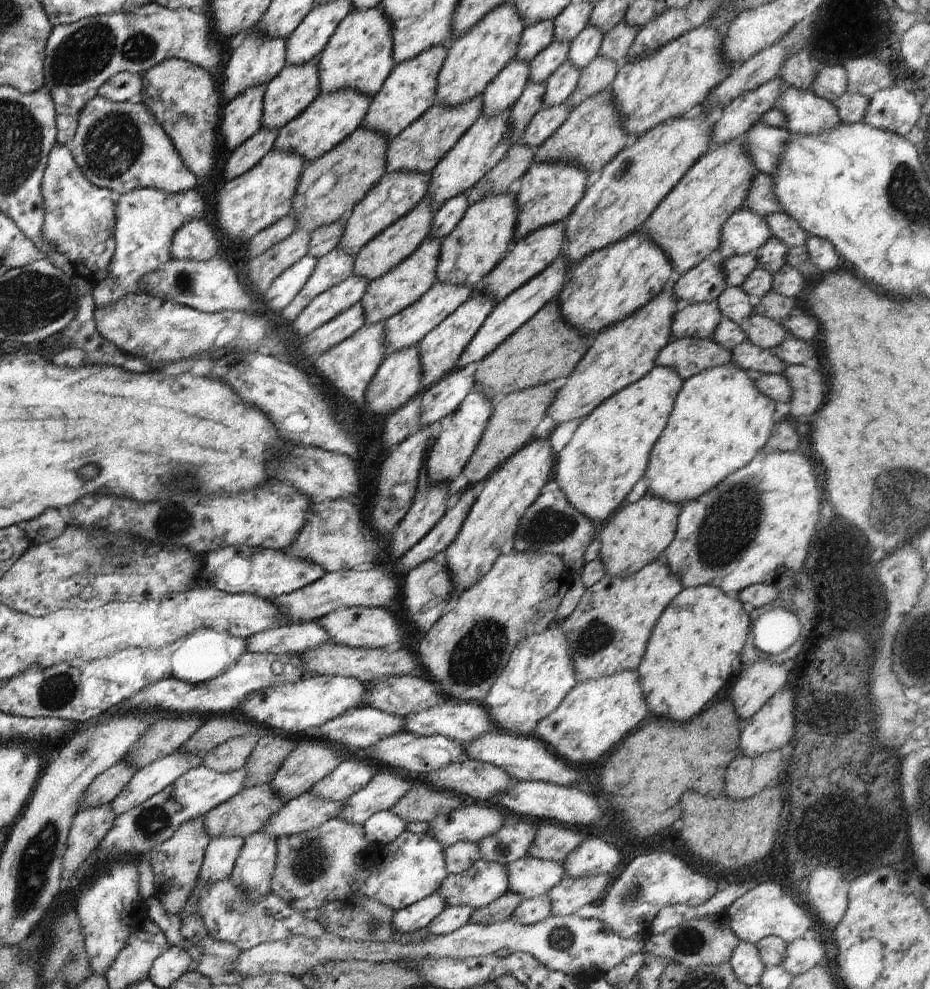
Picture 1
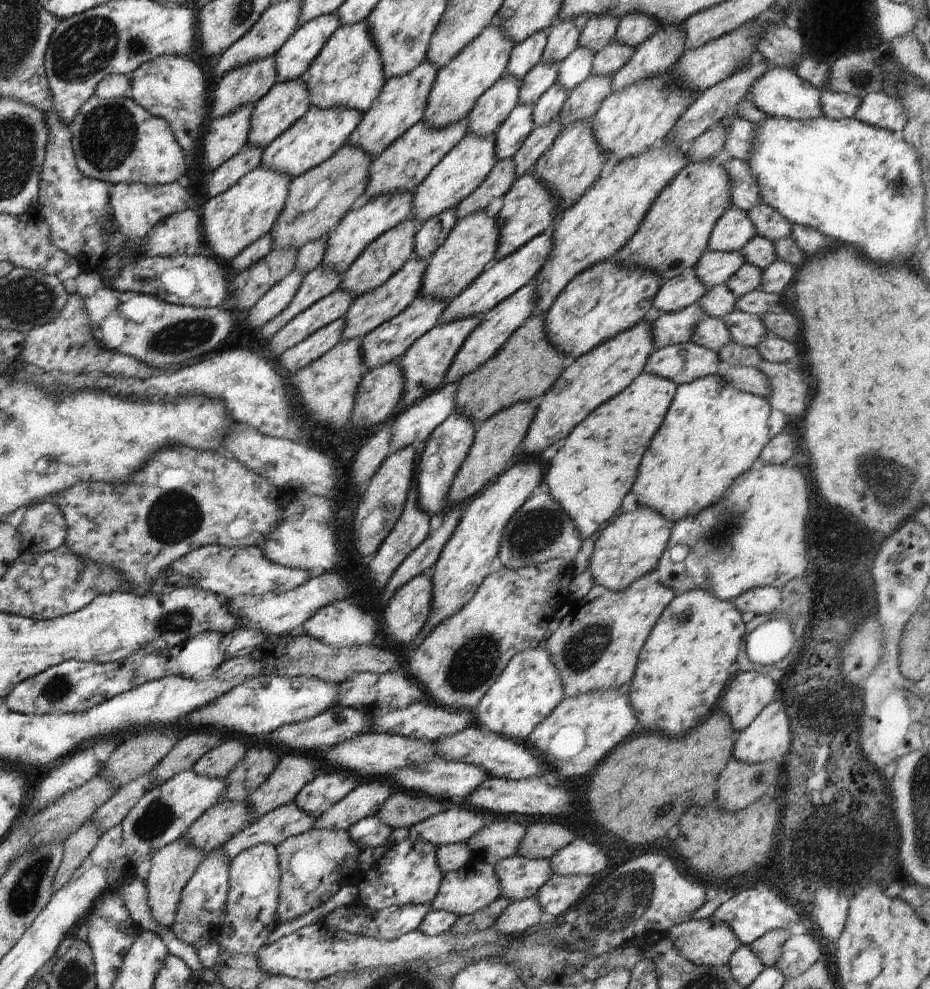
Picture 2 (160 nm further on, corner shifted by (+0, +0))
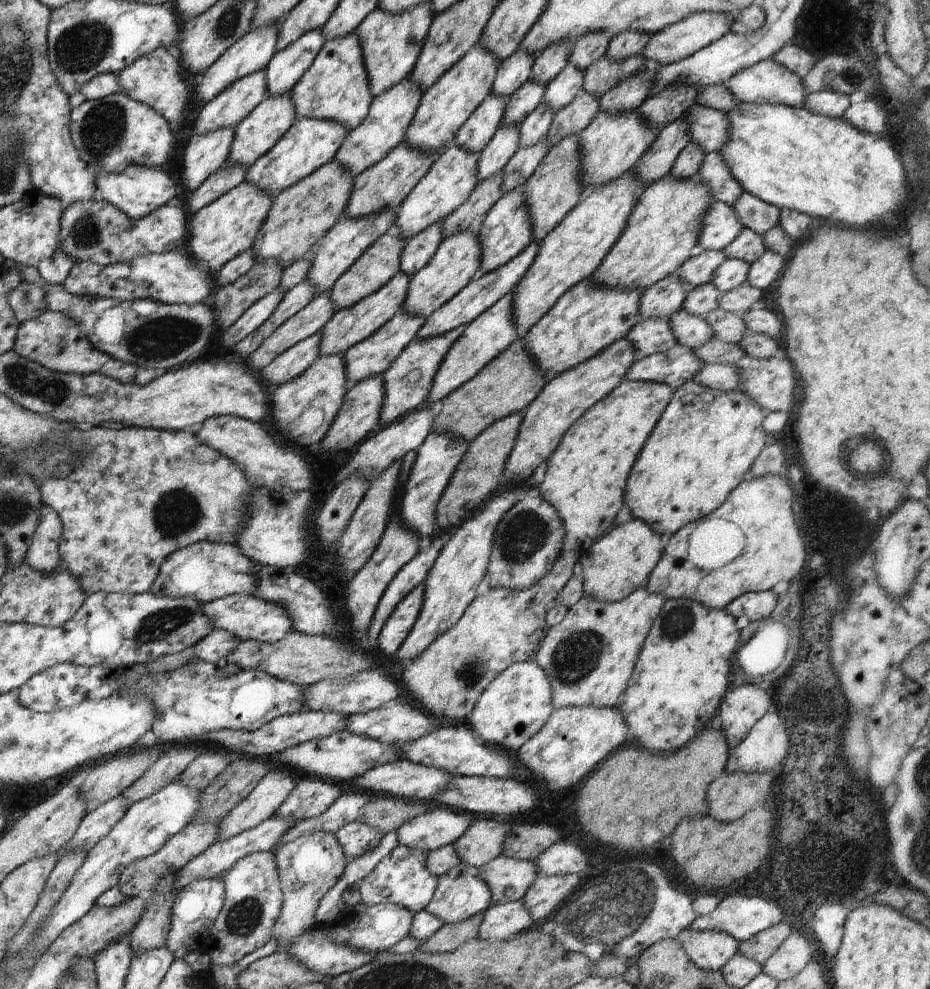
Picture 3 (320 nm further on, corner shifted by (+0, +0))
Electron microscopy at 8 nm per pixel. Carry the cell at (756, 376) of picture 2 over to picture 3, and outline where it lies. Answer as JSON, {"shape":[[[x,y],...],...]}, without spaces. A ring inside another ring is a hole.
{"shape":[[[707,364],[692,378],[692,381],[721,391],[738,390],[740,384],[739,370],[734,365]]]}

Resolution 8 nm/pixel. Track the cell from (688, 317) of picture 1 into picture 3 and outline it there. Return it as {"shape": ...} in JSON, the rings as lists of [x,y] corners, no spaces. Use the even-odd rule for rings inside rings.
{"shape":[[[642,318],[628,331],[626,339],[633,344],[637,359],[667,351],[678,344],[669,318]]]}

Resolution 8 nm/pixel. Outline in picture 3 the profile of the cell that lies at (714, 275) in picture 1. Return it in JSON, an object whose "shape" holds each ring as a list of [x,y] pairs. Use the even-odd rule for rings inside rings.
{"shape":[[[676,273],[663,278],[643,290],[639,302],[640,316],[646,319],[668,318],[681,309],[688,289],[690,287]]]}

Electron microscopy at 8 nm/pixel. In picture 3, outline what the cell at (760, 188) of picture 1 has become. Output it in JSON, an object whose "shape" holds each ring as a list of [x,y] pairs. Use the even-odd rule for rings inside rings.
{"shape":[[[706,153],[693,181],[703,184],[714,201],[731,204],[744,192],[741,184],[730,174],[724,159],[717,153]]]}

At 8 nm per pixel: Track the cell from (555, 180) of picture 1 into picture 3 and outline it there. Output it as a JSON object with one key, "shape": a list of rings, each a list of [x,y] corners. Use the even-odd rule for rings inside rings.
{"shape":[[[515,191],[504,193],[500,200],[486,213],[486,218],[481,223],[481,229],[477,235],[481,261],[476,276],[484,276],[484,274],[500,268],[519,255],[533,241],[531,222],[523,194]]]}

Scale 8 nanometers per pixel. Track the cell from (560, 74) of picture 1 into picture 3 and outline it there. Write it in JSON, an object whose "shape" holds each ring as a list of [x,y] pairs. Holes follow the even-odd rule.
{"shape":[[[540,103],[538,108],[528,115],[528,118],[519,124],[519,148],[526,148],[538,144],[544,140],[546,133],[550,130],[554,111]]]}

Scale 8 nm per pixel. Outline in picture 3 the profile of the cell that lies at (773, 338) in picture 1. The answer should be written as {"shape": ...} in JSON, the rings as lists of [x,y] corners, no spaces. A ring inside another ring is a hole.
{"shape":[[[720,308],[704,315],[704,320],[713,330],[714,337],[725,343],[736,343],[748,332],[747,326],[737,313],[729,313]]]}

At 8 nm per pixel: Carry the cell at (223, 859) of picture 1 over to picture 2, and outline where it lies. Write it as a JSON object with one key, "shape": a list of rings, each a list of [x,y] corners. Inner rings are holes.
{"shape":[[[216,848],[206,854],[193,877],[183,888],[175,921],[171,926],[172,932],[179,941],[194,945],[200,938],[208,936],[212,928],[219,925],[222,916],[224,916],[225,902],[229,891],[229,862],[230,859],[223,855],[221,848]]]}

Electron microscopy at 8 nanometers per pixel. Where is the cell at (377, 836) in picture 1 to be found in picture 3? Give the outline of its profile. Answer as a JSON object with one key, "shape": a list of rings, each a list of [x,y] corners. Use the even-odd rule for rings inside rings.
{"shape":[[[358,821],[348,823],[335,832],[335,837],[342,845],[347,864],[374,850],[381,843],[383,836],[379,830]]]}

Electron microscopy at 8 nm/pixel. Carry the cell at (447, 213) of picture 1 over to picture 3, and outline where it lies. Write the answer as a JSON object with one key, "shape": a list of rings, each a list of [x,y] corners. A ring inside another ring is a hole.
{"shape":[[[444,219],[434,222],[420,234],[412,236],[407,240],[402,258],[400,258],[400,271],[412,277],[417,271],[420,271],[434,257],[438,246],[442,242],[442,225]]]}

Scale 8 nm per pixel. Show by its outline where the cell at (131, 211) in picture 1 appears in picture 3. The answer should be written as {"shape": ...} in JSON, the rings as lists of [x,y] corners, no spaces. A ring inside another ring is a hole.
{"shape":[[[128,166],[122,174],[106,174],[102,170],[96,171],[96,187],[99,197],[120,212],[124,212],[132,220],[148,217],[156,208],[166,206],[176,196],[174,181],[161,168],[148,166]]]}

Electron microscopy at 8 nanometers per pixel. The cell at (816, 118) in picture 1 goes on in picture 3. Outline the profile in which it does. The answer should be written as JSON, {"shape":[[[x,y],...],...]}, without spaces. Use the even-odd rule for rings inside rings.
{"shape":[[[765,58],[749,67],[738,69],[726,82],[726,88],[739,100],[758,104],[781,104],[802,107],[807,97],[801,78],[772,58]]]}

